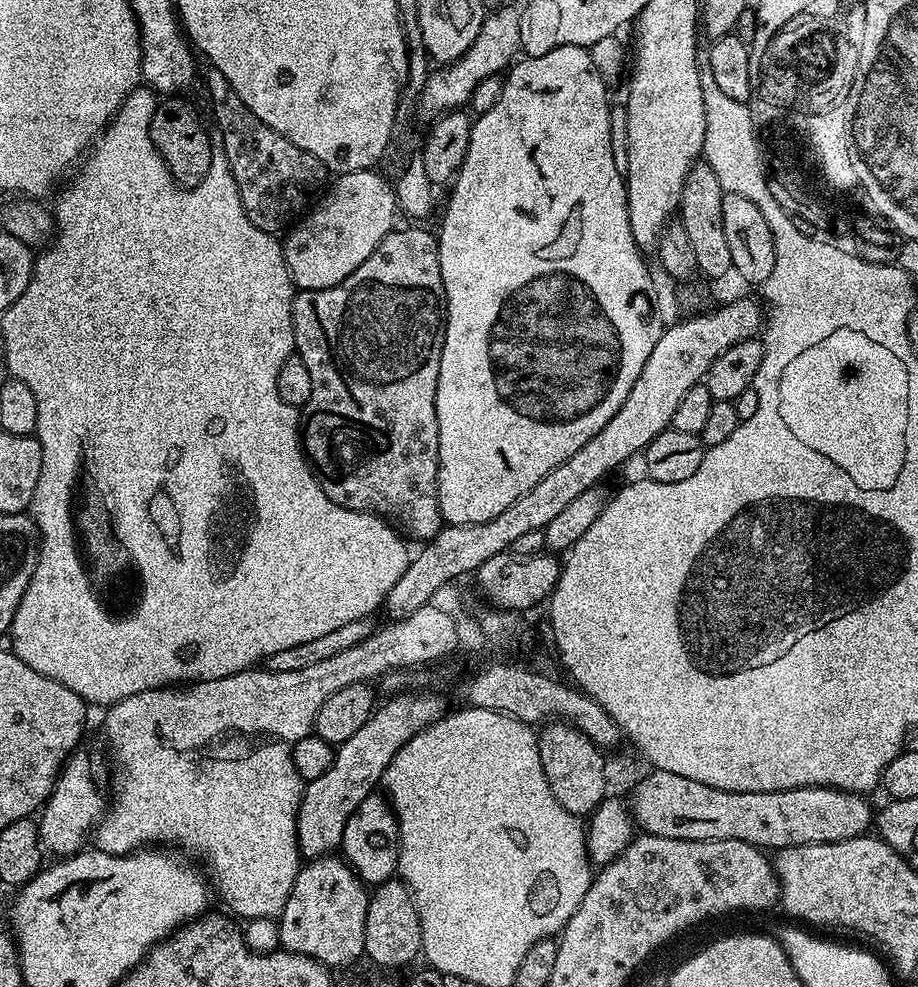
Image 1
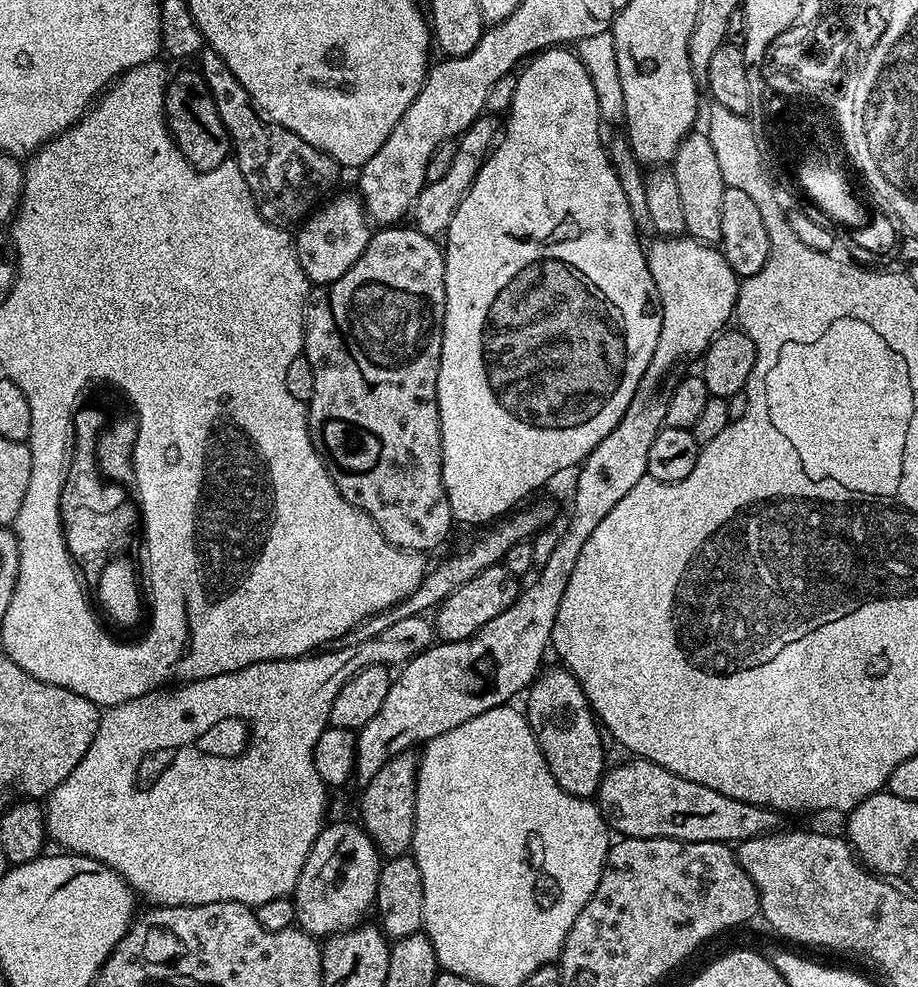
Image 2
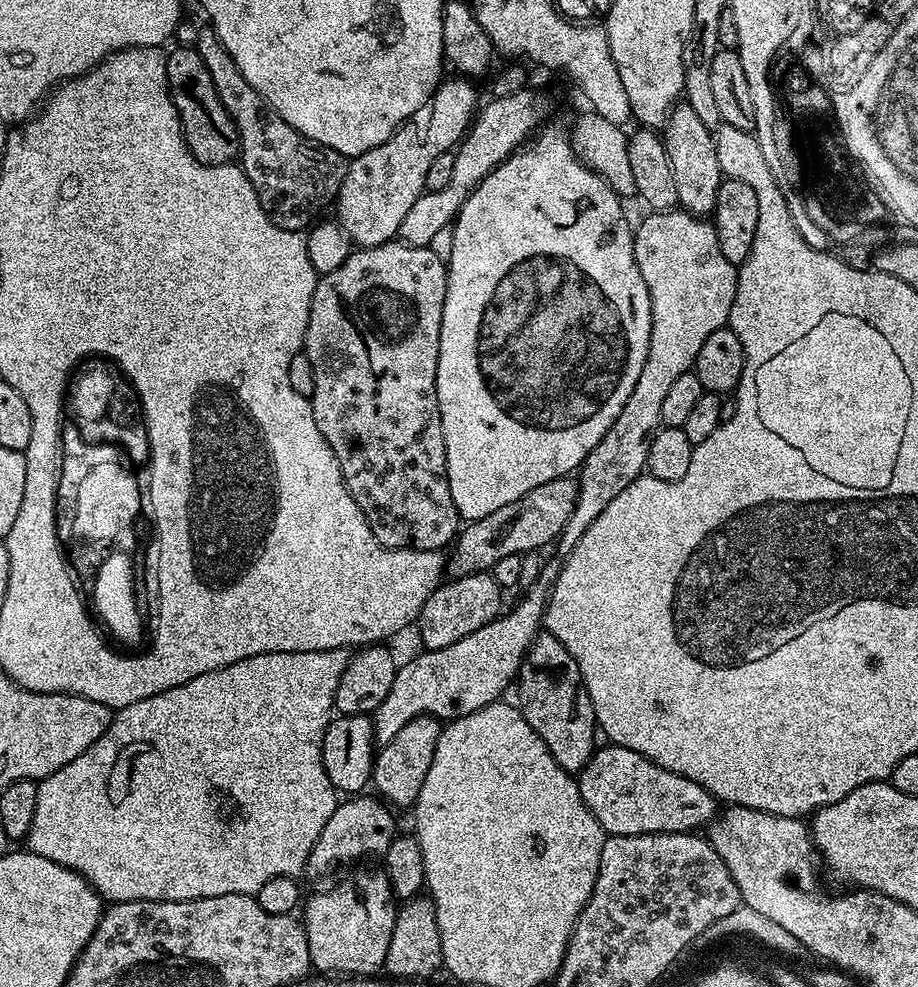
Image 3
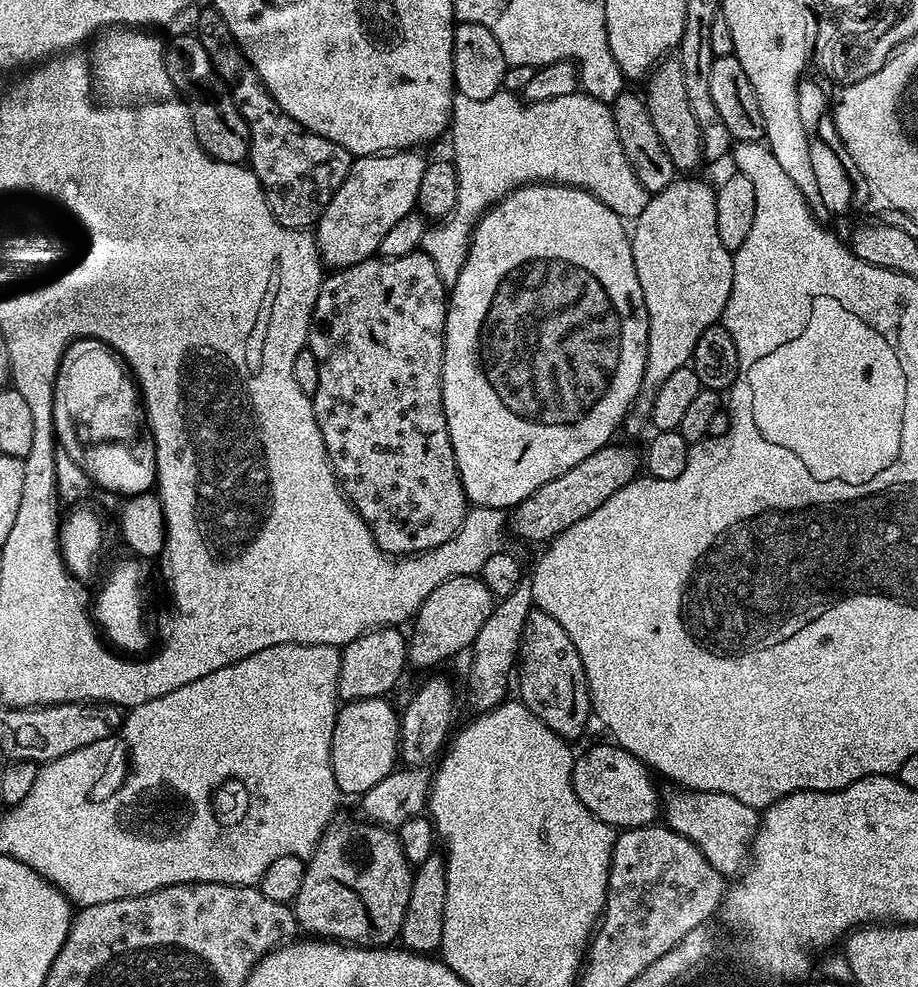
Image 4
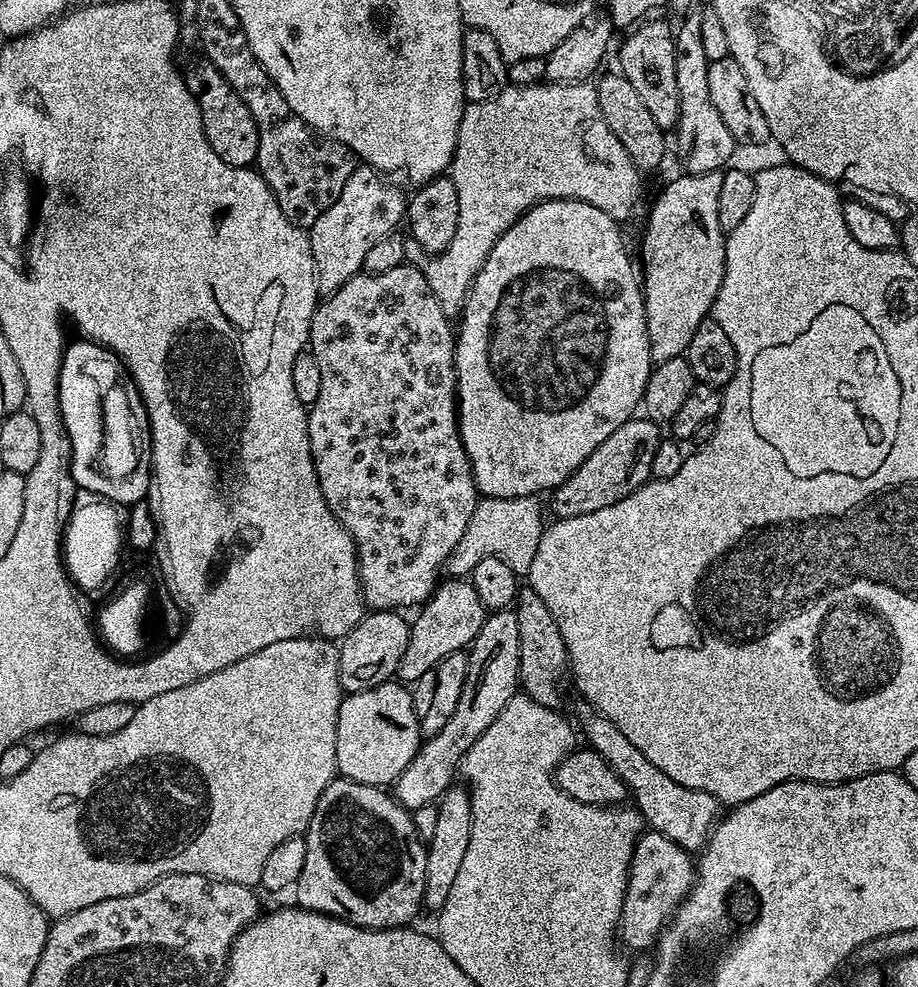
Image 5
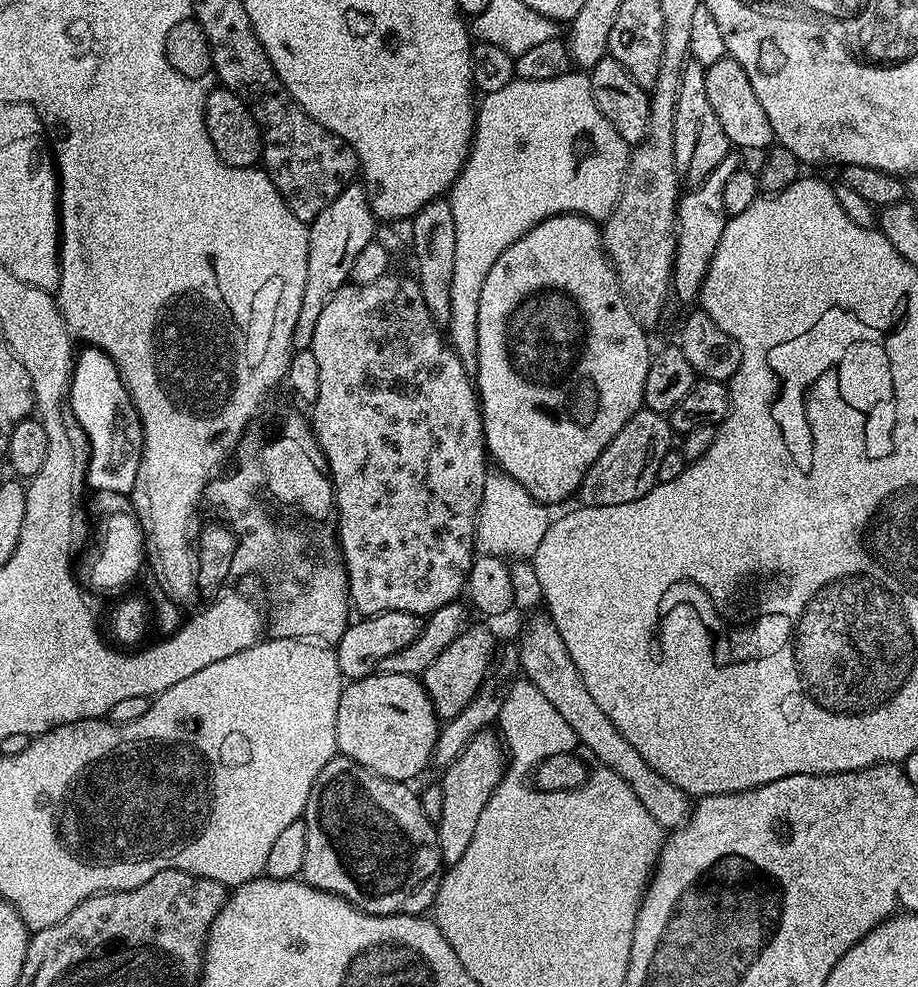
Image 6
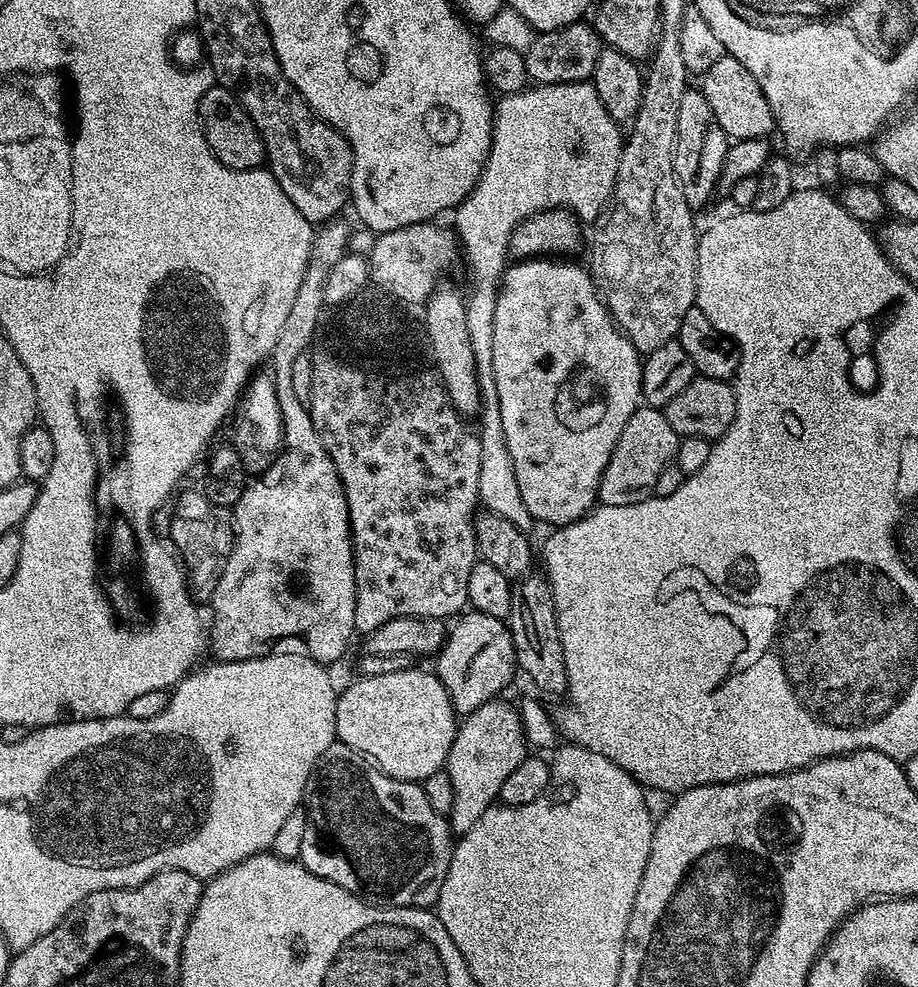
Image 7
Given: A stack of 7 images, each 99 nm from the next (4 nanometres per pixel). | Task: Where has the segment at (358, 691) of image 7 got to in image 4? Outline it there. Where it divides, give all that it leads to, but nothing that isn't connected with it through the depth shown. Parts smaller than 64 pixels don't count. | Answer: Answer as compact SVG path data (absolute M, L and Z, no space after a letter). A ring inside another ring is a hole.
M375 696L369 700L349 700L337 711L330 742L330 766L341 793L359 798L397 767L400 756L402 716L392 709L391 699Z

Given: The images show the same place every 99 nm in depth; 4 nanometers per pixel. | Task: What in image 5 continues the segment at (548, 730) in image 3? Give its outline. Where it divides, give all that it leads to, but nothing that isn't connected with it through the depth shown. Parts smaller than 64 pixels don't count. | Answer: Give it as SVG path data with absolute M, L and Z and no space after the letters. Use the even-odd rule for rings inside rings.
M521 587L516 593L514 611L518 618L518 642L520 643L520 682L523 695L534 698L547 708L559 709L564 700L564 675L570 672L566 642L562 642L562 630L554 622L554 614L546 602L538 598L533 588Z

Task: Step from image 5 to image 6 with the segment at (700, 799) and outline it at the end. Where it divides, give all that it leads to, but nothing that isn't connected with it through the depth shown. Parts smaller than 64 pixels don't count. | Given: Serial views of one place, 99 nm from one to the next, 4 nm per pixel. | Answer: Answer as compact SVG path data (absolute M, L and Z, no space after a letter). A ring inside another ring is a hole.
M536 610L529 616L532 617L525 622L524 629L520 632L520 644L518 643L519 671L530 682L534 682L534 686L538 686L538 691L548 699L550 706L554 706L554 710L558 710L558 714L562 714L562 718L569 724L570 730L574 730L577 741L588 747L587 755L589 757L592 755L597 760L595 762L597 765L614 770L614 774L618 774L618 778L622 778L622 782L626 782L626 786L630 786L630 790L634 790L638 802L642 802L642 806L646 806L647 812L654 817L654 822L658 822L665 830L675 830L685 824L690 811L689 796L681 788L674 786L674 782L670 782L670 778L662 778L662 774L658 774L658 770L654 770L654 766L650 766L650 762L646 762L642 758L642 754L638 754L638 750L634 750L634 746L630 746L630 742L626 742L626 738L622 738L618 726L614 726L614 722L610 722L610 718L606 718L602 706L598 706L598 702L594 702L594 698L590 698L590 690L586 690L586 682L582 682L582 674L578 674L578 666L574 666L574 662L570 658L570 650L566 650L566 642L562 642L562 634L558 634L558 626L554 626L547 611Z

